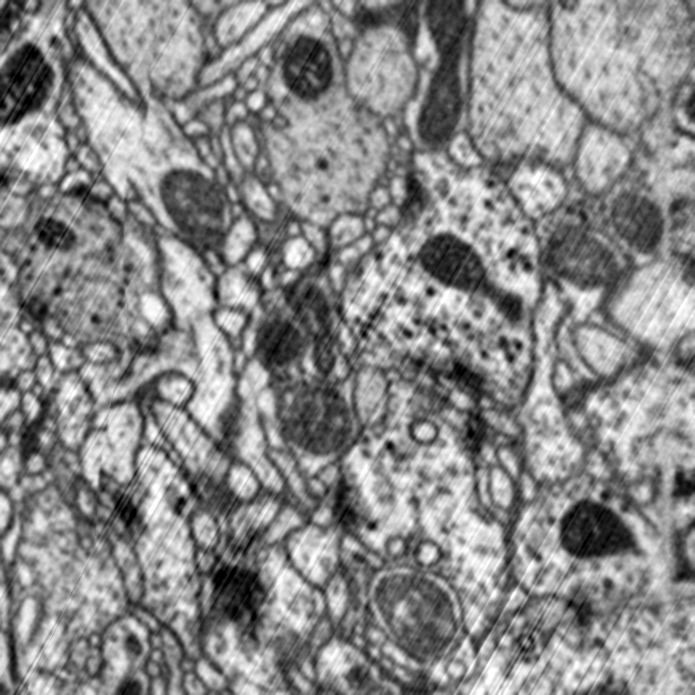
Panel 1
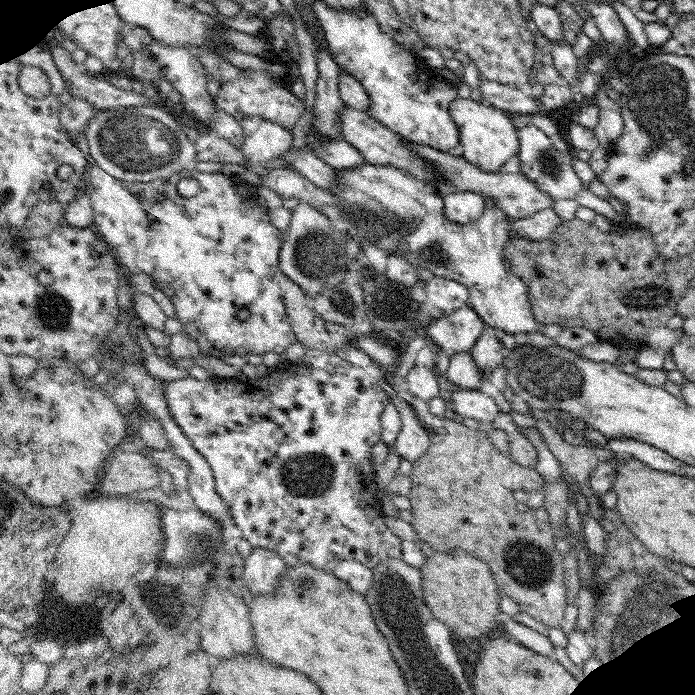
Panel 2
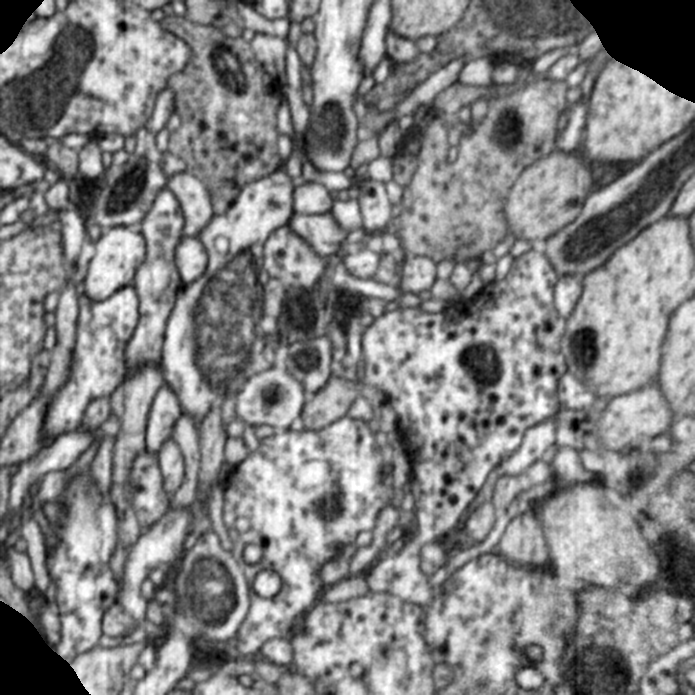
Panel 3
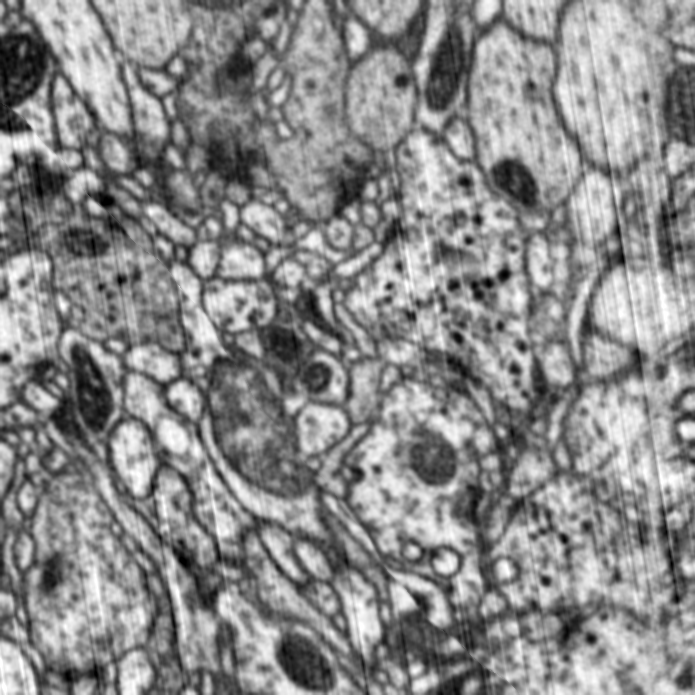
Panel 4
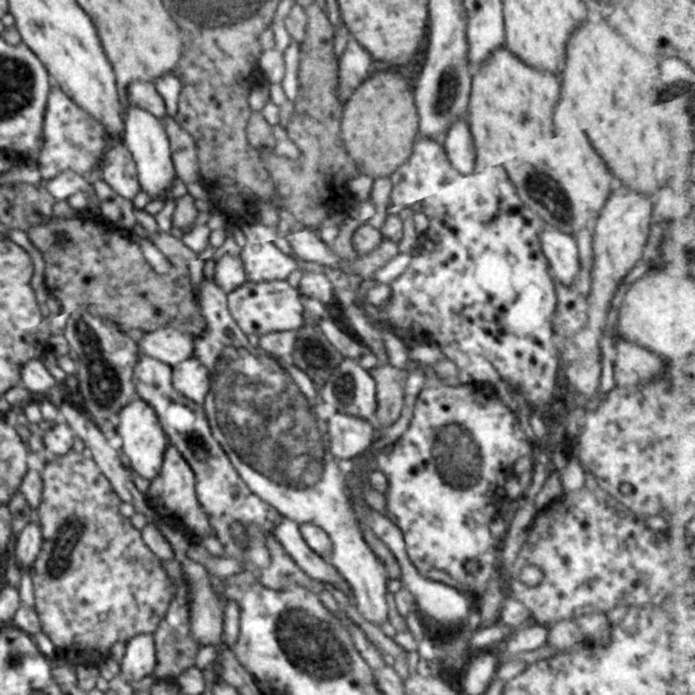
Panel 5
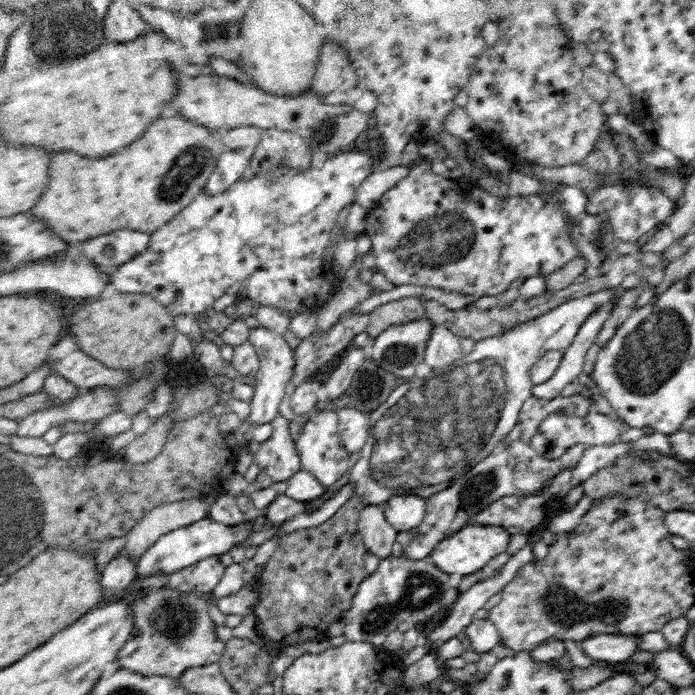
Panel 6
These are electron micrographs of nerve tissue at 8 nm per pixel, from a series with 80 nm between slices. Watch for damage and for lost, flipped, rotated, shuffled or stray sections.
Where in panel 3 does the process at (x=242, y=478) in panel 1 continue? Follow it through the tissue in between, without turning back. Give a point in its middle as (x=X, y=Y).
(x=165, y=412)

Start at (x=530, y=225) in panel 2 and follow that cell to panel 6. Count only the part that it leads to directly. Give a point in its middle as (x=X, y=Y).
(x=379, y=537)

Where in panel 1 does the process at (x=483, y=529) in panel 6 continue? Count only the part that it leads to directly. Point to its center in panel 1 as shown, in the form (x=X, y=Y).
(x=113, y=435)

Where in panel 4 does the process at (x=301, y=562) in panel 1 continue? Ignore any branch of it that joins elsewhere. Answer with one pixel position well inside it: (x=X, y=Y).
(x=311, y=558)

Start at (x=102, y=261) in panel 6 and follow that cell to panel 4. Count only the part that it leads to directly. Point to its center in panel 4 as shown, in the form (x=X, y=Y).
(x=460, y=139)

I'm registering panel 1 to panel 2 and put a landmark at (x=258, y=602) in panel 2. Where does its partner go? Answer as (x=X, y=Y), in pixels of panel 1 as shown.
(x=563, y=176)

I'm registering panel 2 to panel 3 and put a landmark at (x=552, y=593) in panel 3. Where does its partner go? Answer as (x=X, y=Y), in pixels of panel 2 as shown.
(x=66, y=488)

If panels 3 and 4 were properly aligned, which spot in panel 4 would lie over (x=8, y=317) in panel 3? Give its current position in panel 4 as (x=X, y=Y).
(x=91, y=571)

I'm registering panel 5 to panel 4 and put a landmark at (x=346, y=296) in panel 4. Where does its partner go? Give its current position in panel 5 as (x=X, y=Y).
(x=371, y=302)

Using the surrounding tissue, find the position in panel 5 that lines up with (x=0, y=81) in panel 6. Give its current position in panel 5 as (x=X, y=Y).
(x=645, y=45)

